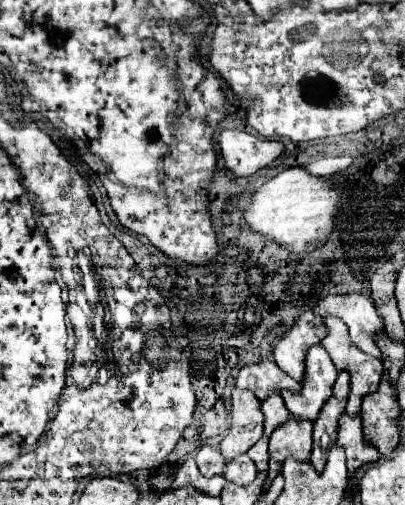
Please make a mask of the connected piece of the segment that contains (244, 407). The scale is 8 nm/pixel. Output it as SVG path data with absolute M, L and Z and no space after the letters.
M235 389L231 403L233 425L219 447L225 461L233 461L237 455L247 453L263 435L263 413L257 397L249 391Z

